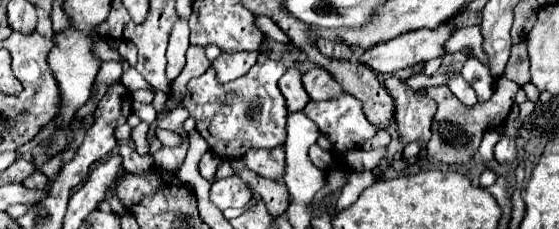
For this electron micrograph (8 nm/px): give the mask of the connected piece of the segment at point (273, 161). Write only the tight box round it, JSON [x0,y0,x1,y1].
[243,147,285,181]

